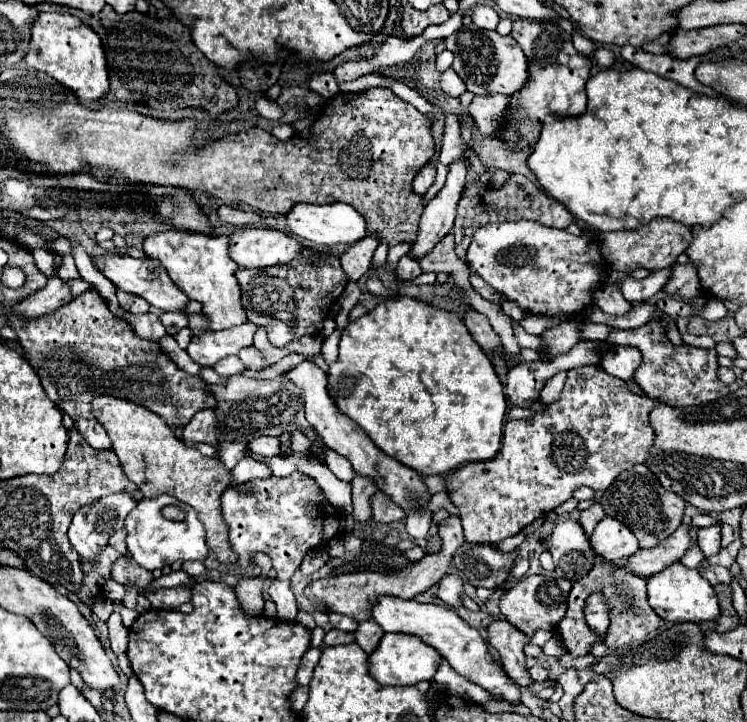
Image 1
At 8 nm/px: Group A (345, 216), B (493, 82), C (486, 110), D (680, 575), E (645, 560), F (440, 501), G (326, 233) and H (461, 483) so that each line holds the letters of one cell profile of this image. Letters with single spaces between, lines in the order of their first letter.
A G
B
C
D
E
F
H

